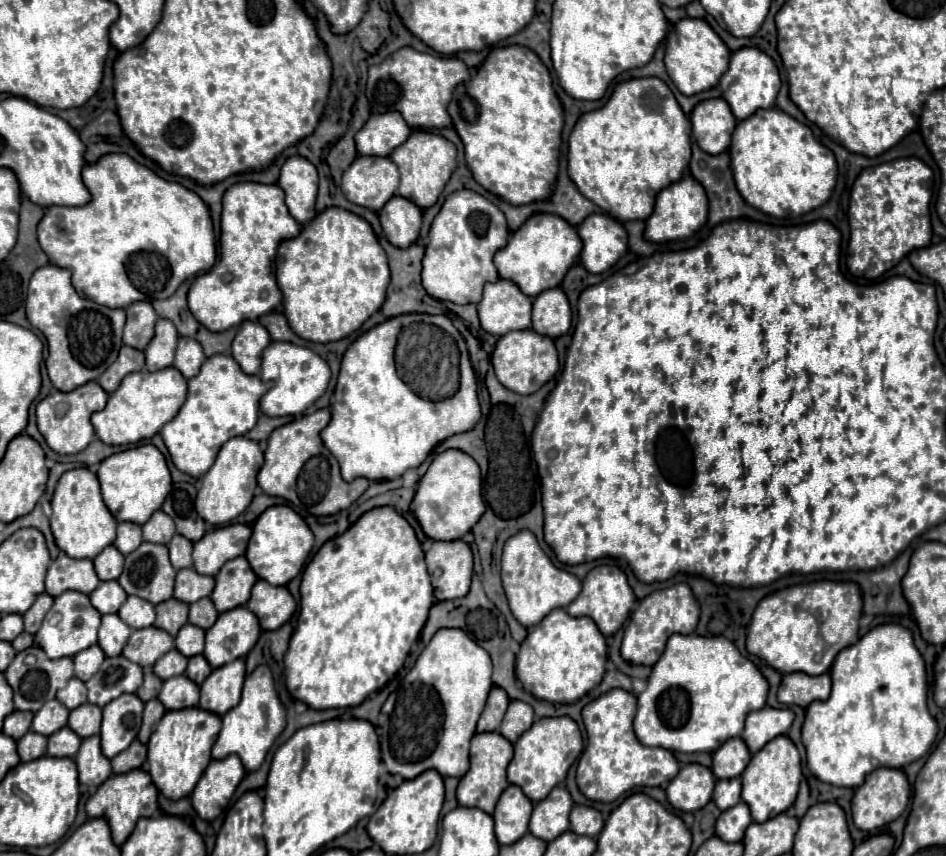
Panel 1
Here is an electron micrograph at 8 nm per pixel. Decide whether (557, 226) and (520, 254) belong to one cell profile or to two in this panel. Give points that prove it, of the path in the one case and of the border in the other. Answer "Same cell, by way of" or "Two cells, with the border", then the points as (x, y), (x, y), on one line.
Same cell, by way of (555, 220), (534, 235)

